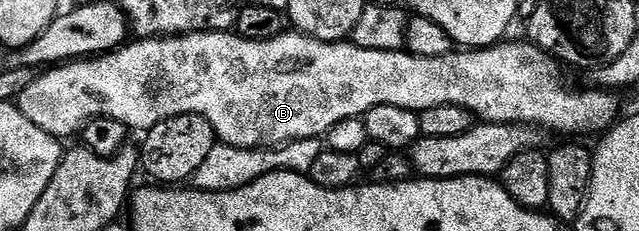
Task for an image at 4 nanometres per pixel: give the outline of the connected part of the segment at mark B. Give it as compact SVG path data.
M207 30L205 32L197 32L196 34L175 34L171 38L140 38L128 41L120 46L118 50L112 50L109 54L100 54L94 58L76 60L44 69L40 73L39 78L33 80L33 84L29 84L29 88L25 88L25 92L21 92L17 105L19 111L25 116L25 120L33 120L33 124L37 124L37 128L41 128L41 132L49 132L49 136L60 140L68 140L67 138L73 137L74 134L76 137L84 126L90 124L93 118L121 120L121 124L125 124L128 131L135 132L135 130L139 130L138 132L146 132L152 130L157 124L161 124L161 120L169 120L173 116L196 114L205 120L209 120L209 124L213 124L215 137L222 145L236 146L246 150L278 148L286 146L289 142L305 140L306 138L322 139L331 131L333 124L341 124L341 120L349 120L350 118L362 118L364 114L367 114L381 104L393 104L397 108L409 108L416 112L428 110L429 108L437 108L441 104L457 104L461 108L468 110L470 114L474 114L476 119L485 122L509 124L510 126L516 124L520 126L533 126L542 128L544 131L556 130L559 134L595 134L594 136L599 136L615 125L620 117L620 95L618 93L598 88L574 90L573 87L566 86L559 79L563 74L564 67L556 59L552 58L550 54L546 54L544 50L540 50L538 46L527 40L522 40L523 42L507 41L503 40L496 45L486 48L467 48L459 52L463 54L452 52L440 58L422 58L421 56L413 56L407 53L406 49L394 50L393 52L373 52L369 48L361 48L355 45L350 40L322 42L316 38L310 38L307 34L300 34L298 32L284 32L273 36L273 40L249 40L248 38L243 38L237 32L225 30Z

